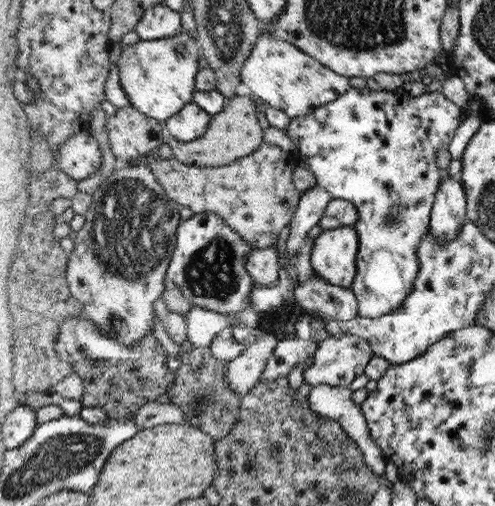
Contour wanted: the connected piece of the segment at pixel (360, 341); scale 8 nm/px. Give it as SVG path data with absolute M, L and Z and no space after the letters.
M346 334L329 336L319 350L314 352L313 364L303 371L303 380L309 386L319 384L329 386L345 386L353 382L357 376L361 376L366 369L366 364L374 356L374 349L359 335Z

